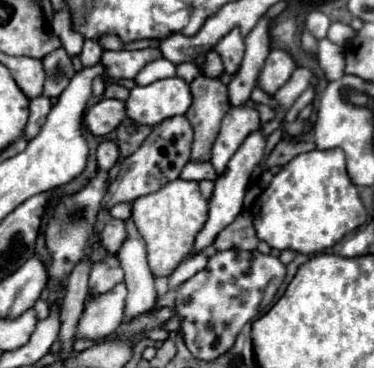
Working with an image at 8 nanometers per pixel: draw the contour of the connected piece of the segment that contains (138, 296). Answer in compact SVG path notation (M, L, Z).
M133 217L125 221L127 239L119 249L121 269L125 271L125 285L127 285L127 307L125 307L125 321L131 321L139 313L149 311L157 303L157 293L153 287L153 273L147 265L147 251L145 241L139 235Z

